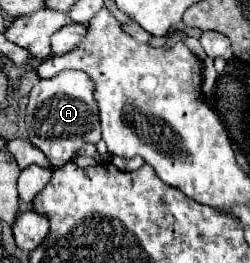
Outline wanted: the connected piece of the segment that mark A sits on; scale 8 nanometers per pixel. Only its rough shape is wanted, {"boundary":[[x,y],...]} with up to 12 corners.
{"boundary":[[64,70],[36,82],[30,142],[54,168],[100,132],[94,82]]}

